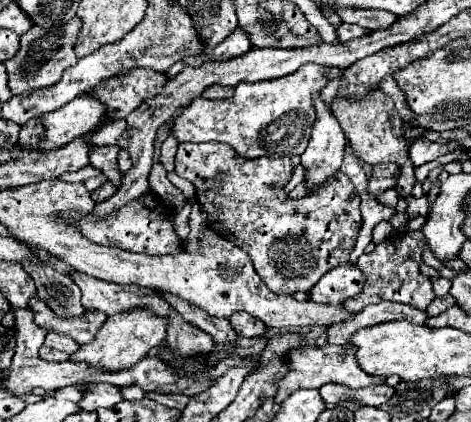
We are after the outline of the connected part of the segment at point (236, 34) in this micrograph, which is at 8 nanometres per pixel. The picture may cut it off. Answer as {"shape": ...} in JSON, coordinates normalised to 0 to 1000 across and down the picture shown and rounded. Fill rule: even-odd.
{"shape":[[[497,71],[471,104],[459,109],[459,118],[450,118],[442,133],[437,128],[425,128],[425,133],[408,133],[408,137],[395,137],[391,147],[399,156],[425,156],[425,152],[437,152],[437,147],[454,147],[454,142],[488,142],[488,137],[501,137],[501,133],[514,133],[531,118],[531,95],[527,95],[527,81],[518,81],[518,71]]]}

